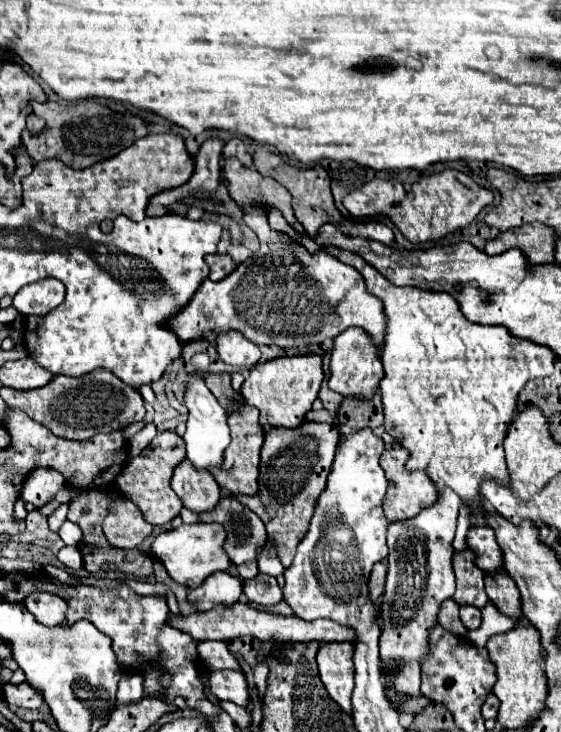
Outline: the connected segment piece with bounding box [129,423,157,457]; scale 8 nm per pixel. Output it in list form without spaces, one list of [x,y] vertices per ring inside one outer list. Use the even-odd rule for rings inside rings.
[[[147,423],[137,435],[133,435],[133,437],[129,439],[129,455],[131,455],[131,457],[137,457],[137,455],[153,441],[155,433],[157,433],[155,425],[153,425],[153,423]]]

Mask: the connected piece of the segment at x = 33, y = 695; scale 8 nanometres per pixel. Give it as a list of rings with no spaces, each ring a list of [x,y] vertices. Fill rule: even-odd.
[[[27,681],[19,685],[13,685],[13,683],[3,685],[3,695],[5,695],[5,701],[13,707],[39,709],[43,705],[43,695],[39,695],[39,691],[35,691]]]

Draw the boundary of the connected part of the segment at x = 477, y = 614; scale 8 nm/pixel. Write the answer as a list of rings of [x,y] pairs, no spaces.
[[[463,607],[459,611],[459,617],[467,629],[477,629],[481,625],[481,611],[477,607]]]

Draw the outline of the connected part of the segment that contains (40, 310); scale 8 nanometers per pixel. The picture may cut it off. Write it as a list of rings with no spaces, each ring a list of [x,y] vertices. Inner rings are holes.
[[[41,279],[37,283],[25,285],[15,297],[13,307],[23,315],[43,317],[61,305],[65,299],[65,287],[57,279]]]

